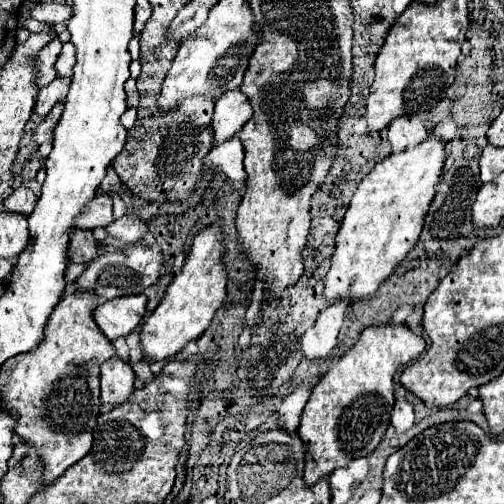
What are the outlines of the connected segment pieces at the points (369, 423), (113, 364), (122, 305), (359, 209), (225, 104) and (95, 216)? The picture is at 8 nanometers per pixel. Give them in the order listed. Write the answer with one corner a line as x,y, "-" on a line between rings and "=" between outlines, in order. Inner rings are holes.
377,325
369,327
361,333
359,341
321,377
321,383
311,391
311,397
303,409
301,425
299,425
299,437
307,449
307,463
305,463
305,485
315,485
319,479
331,475
337,467
345,467
351,459
365,457
371,451
377,449
381,443
387,427
389,427
389,415
395,403
393,397
393,377
399,369
407,367
411,361
415,361
425,349
425,341
417,337
409,327
405,325
=
111,357
101,365
101,401
109,407
121,405
133,393
135,373
129,363
119,357
=
125,295
117,299
109,299
93,311
93,319
99,329
105,333
109,341
117,337
129,335
133,329
141,325
145,315
147,297
145,295
=
429,135
425,143
397,155
389,155
359,183
349,209
341,221
331,255
331,269
325,277
325,299
365,301
413,249
423,229
425,215
435,197
445,163
445,143
-
353,297
353,299
351,299
=
239,91
223,93
217,103
215,103
215,113
213,113
213,145
219,145
233,137
241,127
251,119
253,109
249,99
=
97,193
81,211
77,217
77,227
79,229
95,229
95,227
105,227
113,221
111,213
111,195
107,193

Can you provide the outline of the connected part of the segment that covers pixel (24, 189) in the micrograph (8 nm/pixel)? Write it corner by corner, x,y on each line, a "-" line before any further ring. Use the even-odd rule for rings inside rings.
21,185
5,199
5,209
13,211
13,213
21,213
27,217
33,211
35,201
37,201
37,197
33,195
33,191
27,185

